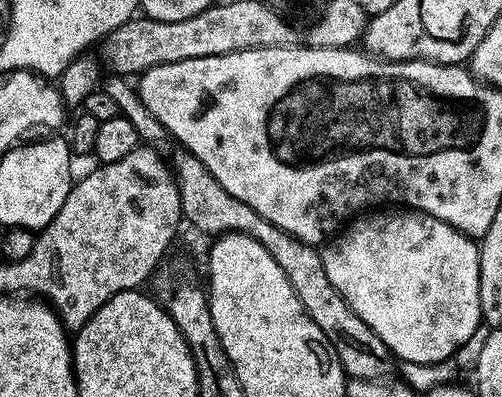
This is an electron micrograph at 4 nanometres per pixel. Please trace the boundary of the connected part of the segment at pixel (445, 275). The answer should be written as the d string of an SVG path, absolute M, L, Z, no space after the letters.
M375 209L370 213L360 214L350 226L340 230L322 248L321 254L325 274L329 281L333 281L333 289L337 289L337 293L341 293L341 297L345 297L347 304L355 310L357 317L361 317L361 321L365 321L365 325L369 325L369 329L373 329L373 333L381 337L396 360L404 359L407 363L443 363L446 359L450 360L456 349L465 345L465 341L469 341L469 337L473 337L473 333L481 325L483 314L479 300L479 243L437 217L410 209Z

